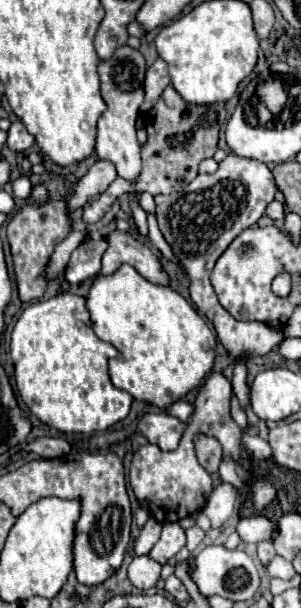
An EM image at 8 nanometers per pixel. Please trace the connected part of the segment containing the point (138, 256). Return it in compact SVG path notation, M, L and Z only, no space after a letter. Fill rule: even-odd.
M113 230L105 236L107 250L101 258L101 272L113 274L121 264L131 264L145 280L167 286L167 274L161 270L159 260L149 250L149 246L135 240L129 232Z

